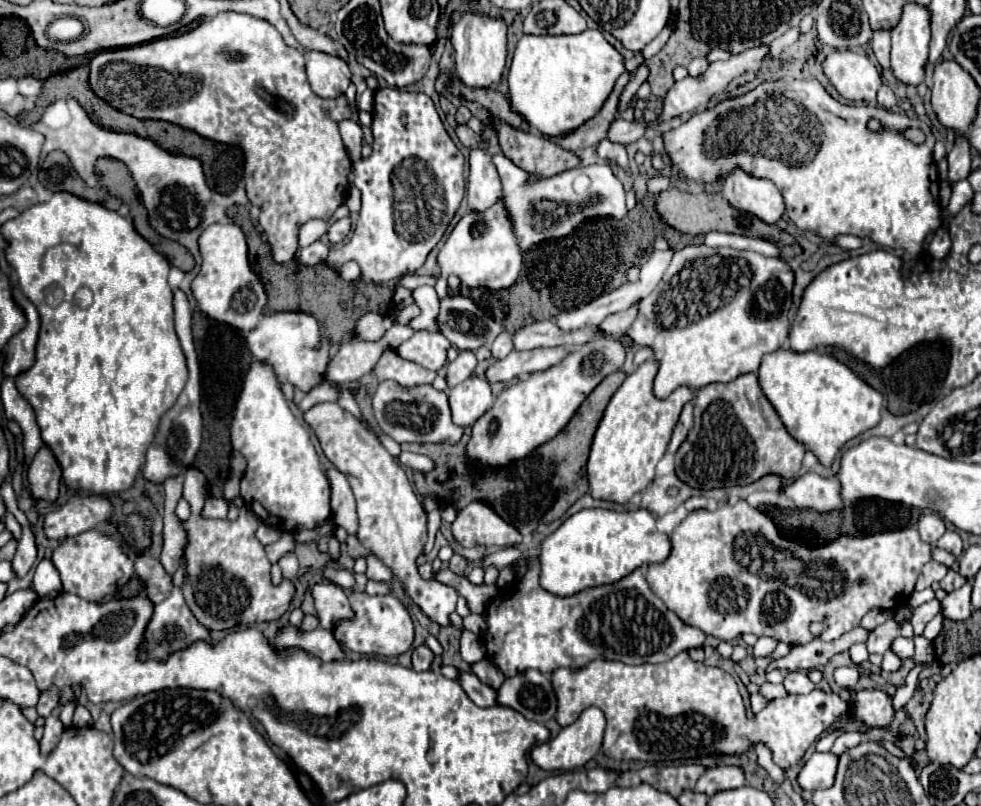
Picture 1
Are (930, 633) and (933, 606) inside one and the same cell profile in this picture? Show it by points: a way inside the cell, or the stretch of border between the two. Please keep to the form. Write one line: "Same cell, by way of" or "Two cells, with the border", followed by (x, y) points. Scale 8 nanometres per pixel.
Two cells, with the border (923, 634), (925, 627), (927, 626), (927, 623), (929, 623), (931, 619), (934, 619), (941, 612)

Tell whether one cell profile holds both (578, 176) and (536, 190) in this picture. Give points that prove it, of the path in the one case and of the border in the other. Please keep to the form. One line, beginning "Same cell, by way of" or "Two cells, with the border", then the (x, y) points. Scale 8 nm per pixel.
Same cell, by way of (551, 182)

